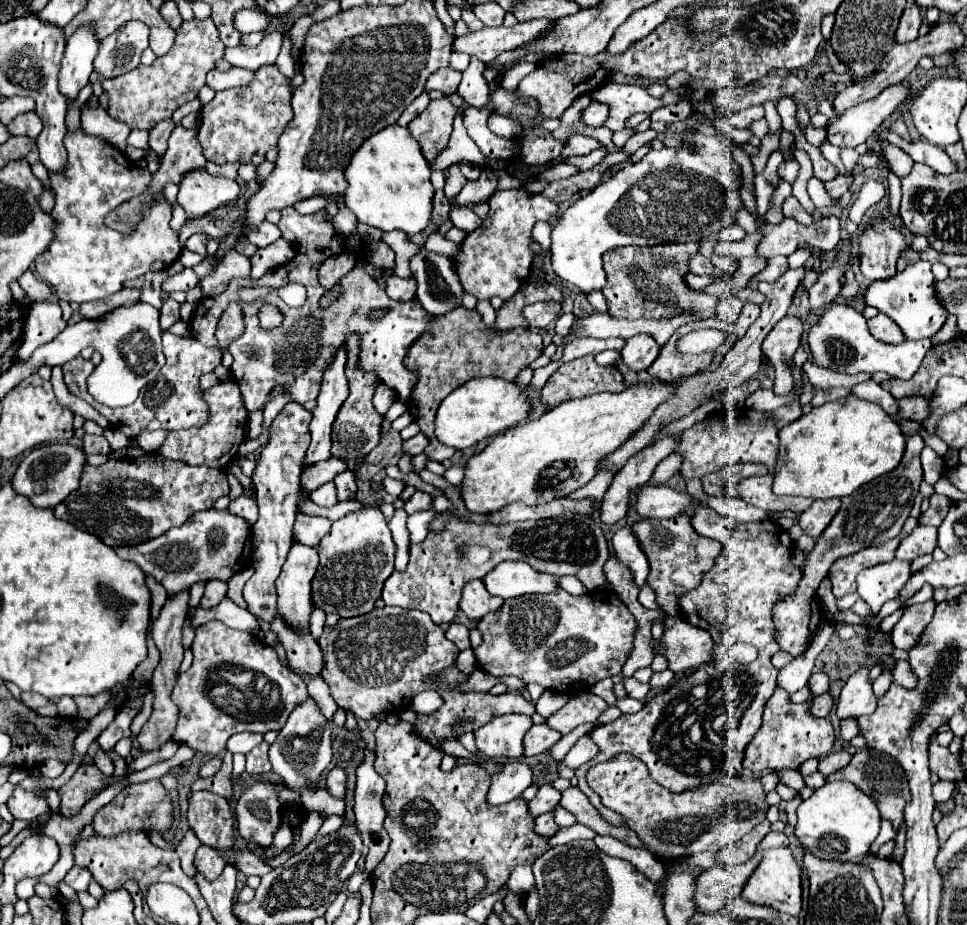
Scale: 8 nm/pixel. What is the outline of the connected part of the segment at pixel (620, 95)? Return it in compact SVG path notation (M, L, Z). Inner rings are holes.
M605 83L589 97L597 103L603 103L609 107L609 117L603 123L603 127L611 131L621 131L627 127L627 119L639 111L653 113L655 109L663 105L677 103L683 97L689 97L691 93L687 89L669 89L663 99L653 99L643 87L639 85L617 85L617 83Z

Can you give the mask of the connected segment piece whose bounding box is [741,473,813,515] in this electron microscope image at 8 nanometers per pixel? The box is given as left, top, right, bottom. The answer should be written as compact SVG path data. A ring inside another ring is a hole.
M763 475L763 477L749 477L745 481L741 481L743 491L747 491L747 495L751 495L751 499L743 497L747 503L767 511L767 513L781 513L781 511L793 511L793 513L803 513L813 499L807 497L777 497L771 491L771 483L773 483L773 475Z

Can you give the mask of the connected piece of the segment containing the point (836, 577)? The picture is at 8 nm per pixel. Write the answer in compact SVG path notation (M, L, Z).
M909 517L901 529L901 533L893 539L889 539L887 543L883 545L877 545L877 547L867 547L859 553L853 553L853 555L847 555L843 559L837 559L831 569L829 569L829 579L833 583L833 595L835 597L843 597L847 593L853 593L857 589L855 585L855 577L861 569L867 569L867 567L873 567L877 563L885 563L885 561L891 561L895 557L895 549L897 545L901 543L901 539L905 539L913 529L917 527L917 519Z

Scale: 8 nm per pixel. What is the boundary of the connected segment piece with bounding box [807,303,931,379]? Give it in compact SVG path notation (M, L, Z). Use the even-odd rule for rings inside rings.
M831 303L825 313L821 315L821 321L811 327L807 335L809 349L813 353L813 361L825 369L833 369L837 373L879 373L885 371L891 377L897 379L909 379L919 369L925 353L931 347L931 339L923 341L903 341L899 345L889 345L883 341L877 341L869 329L867 319L855 311L851 305L837 305Z

